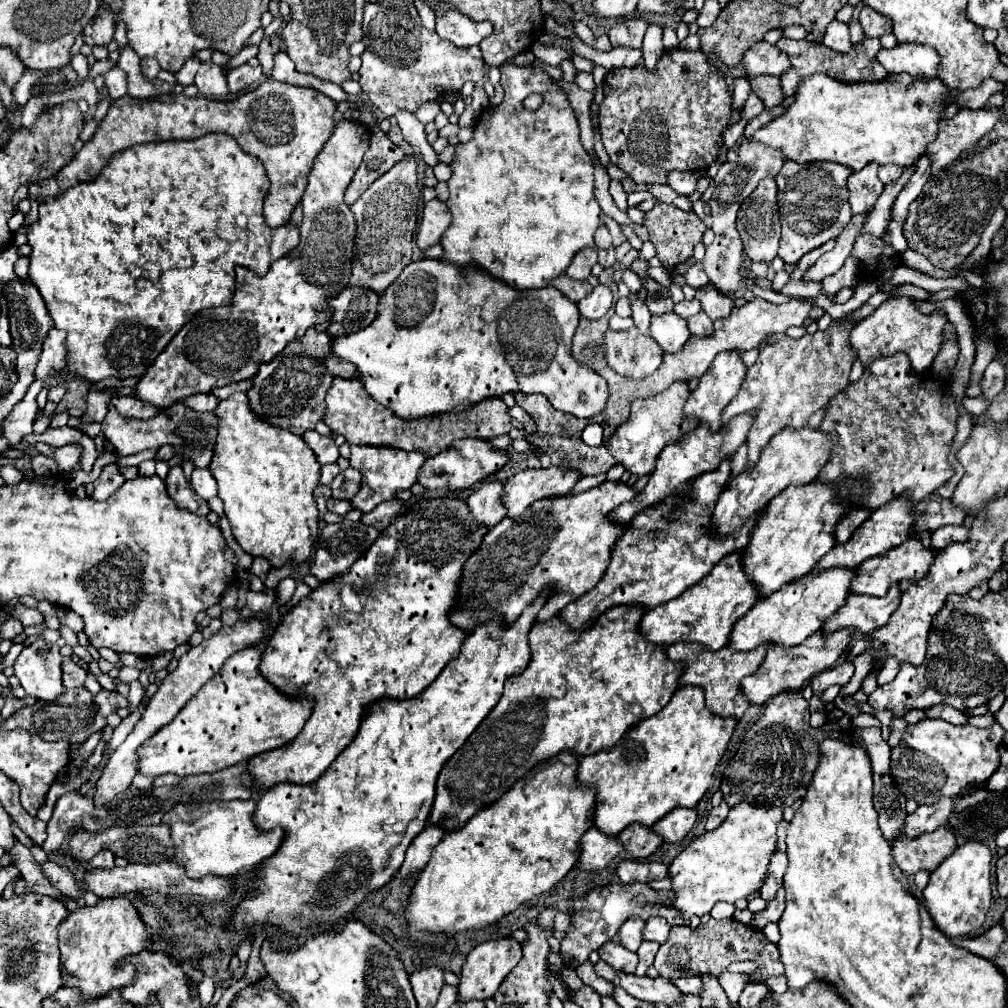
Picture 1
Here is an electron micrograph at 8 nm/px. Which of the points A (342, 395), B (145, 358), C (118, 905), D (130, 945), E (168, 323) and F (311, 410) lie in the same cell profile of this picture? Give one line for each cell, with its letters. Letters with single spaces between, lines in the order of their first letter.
A
B E
C D
F

